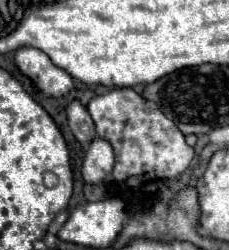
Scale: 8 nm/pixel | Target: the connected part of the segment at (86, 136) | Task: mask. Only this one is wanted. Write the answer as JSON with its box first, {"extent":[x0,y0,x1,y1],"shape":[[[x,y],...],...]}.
{"extent":[68,100,96,146],"shape":[[[76,100],[68,106],[68,124],[72,134],[82,146],[88,146],[96,138],[96,130],[94,130],[92,118],[88,116],[88,110]]]}

